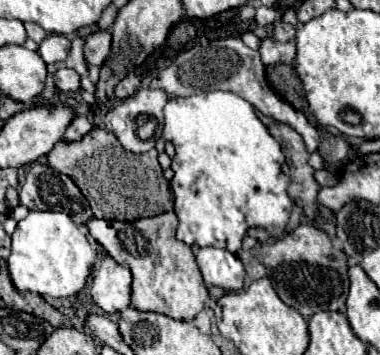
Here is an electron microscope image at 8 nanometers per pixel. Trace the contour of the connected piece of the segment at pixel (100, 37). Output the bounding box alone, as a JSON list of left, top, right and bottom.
[83,30,111,66]

